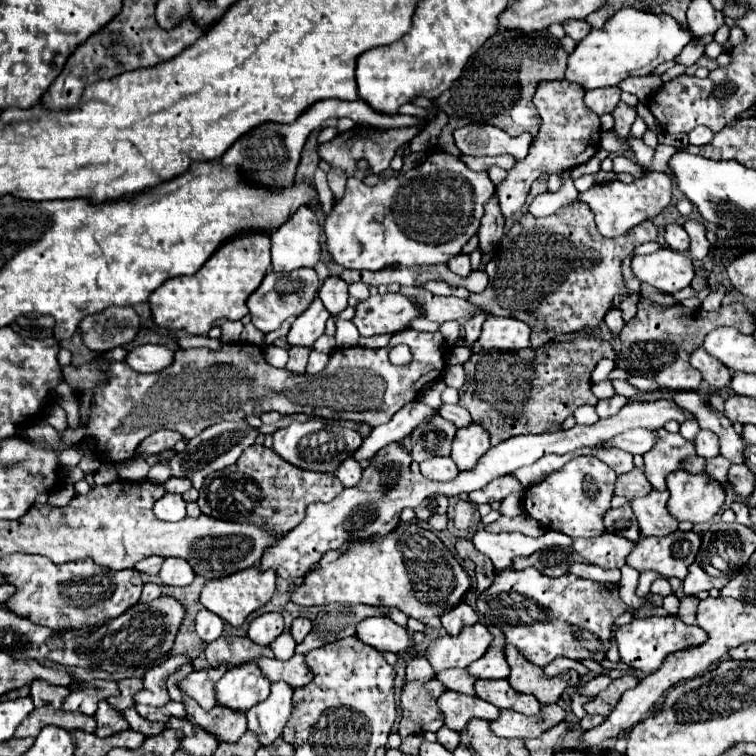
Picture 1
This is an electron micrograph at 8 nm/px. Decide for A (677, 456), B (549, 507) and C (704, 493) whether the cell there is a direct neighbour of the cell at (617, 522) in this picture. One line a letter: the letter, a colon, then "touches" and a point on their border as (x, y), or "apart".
A: apart
B: touches (603, 519)
C: apart

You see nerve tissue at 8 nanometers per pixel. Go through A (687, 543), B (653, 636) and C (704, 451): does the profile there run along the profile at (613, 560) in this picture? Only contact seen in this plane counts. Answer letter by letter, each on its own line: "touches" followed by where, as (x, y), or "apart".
A: touches (630, 552)
B: apart
C: apart

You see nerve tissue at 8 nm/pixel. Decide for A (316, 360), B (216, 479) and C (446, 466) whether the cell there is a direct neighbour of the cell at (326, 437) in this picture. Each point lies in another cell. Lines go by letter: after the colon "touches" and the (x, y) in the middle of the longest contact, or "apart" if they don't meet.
A: apart
B: touches (297, 466)
C: apart

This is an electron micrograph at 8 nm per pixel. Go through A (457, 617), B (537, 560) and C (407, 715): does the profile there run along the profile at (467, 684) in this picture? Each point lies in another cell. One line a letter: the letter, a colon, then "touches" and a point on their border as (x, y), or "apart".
A: apart
B: apart
C: touches (442, 682)

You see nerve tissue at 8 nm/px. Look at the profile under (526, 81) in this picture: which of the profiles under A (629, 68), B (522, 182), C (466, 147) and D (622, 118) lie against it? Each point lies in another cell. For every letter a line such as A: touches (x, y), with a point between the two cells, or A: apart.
A: touches (567, 65)
B: touches (536, 107)
C: touches (501, 129)
D: apart

